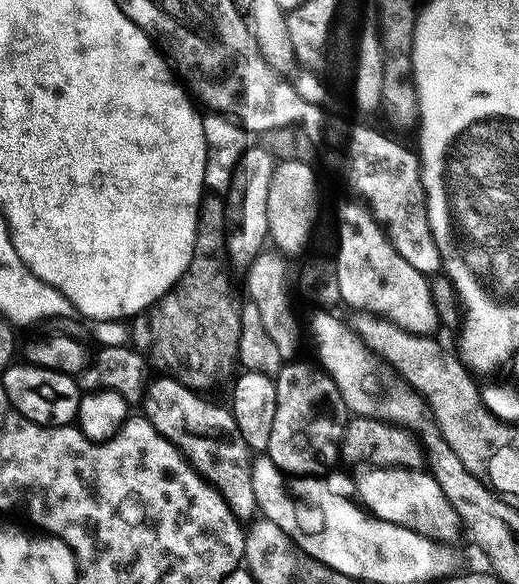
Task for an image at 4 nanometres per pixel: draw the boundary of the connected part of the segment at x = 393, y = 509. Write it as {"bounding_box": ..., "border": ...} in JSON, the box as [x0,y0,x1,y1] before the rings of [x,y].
{"bounding_box":[356,465,459,540],"border":[[[369,465],[358,471],[361,472],[357,475],[356,498],[373,518],[409,527],[420,535],[452,540],[453,526],[459,523],[457,508],[428,470],[412,471],[403,466]]]}

